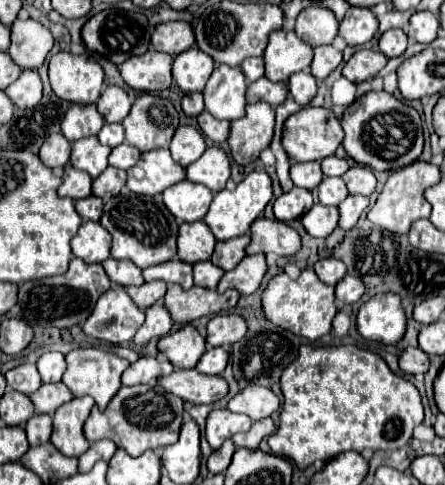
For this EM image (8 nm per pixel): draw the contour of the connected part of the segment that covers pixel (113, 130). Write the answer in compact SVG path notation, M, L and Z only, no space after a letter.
M105 123L103 129L99 131L97 139L107 145L107 147L117 147L125 141L125 131L123 131L123 125L121 123Z

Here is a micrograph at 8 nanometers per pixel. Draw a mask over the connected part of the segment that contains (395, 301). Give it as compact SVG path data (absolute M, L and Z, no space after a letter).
M375 295L357 313L357 331L367 341L397 345L405 335L405 311L397 295Z

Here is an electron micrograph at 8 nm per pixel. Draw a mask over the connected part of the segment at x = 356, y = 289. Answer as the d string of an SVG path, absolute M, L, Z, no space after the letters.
M345 275L337 285L335 285L335 299L337 299L337 305L351 305L355 301L361 299L361 295L365 293L365 285L359 277L351 277L351 275Z

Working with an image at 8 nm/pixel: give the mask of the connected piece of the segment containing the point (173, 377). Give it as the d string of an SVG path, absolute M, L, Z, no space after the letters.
M177 369L167 377L159 377L157 383L193 405L209 405L227 395L227 381L223 377L209 377L195 369Z

